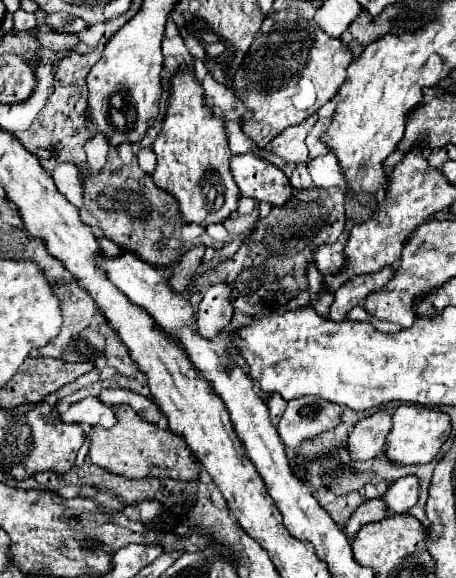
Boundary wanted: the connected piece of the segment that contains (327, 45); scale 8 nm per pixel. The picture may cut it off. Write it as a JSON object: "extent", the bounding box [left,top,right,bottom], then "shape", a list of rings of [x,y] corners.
{"extent":[233,20,353,148],"shape":[[[303,20],[293,24],[275,24],[267,34],[261,34],[251,44],[243,66],[237,70],[233,78],[233,92],[235,96],[251,110],[249,118],[243,120],[243,132],[259,146],[265,148],[279,132],[289,126],[301,124],[305,118],[315,114],[323,104],[327,104],[335,94],[337,88],[345,82],[345,70],[353,62],[353,54],[339,38],[325,34],[315,20]]]}

